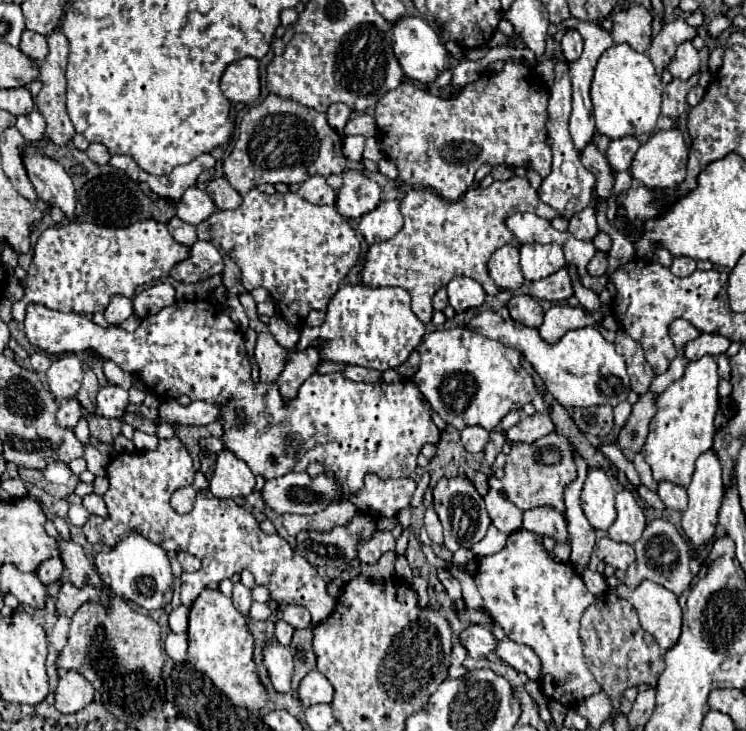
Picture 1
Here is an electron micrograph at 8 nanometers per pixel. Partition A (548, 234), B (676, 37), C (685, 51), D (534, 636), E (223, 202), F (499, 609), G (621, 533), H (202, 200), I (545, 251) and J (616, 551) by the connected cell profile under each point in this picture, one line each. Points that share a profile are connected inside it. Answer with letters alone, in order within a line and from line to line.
A
B
C
D F
E
G
H
I
J

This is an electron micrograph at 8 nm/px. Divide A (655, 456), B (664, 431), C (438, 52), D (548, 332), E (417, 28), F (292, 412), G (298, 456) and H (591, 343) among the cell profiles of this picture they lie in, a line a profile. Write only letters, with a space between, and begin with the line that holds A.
A B
C E
D
F G
H

